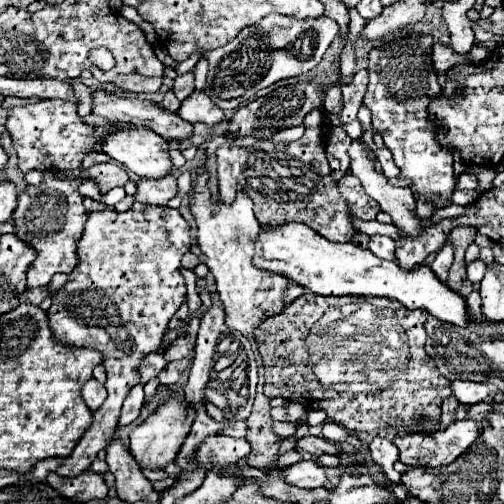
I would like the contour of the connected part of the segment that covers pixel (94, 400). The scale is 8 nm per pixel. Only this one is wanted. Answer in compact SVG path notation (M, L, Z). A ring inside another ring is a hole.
M91 378L91 380L87 380L87 382L83 384L81 394L83 394L85 404L87 404L91 410L97 410L97 408L105 402L105 398L107 398L107 390L105 390L105 386L99 384L95 378Z

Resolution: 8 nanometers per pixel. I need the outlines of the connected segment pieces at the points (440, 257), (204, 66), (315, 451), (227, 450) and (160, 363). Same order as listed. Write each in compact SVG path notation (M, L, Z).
M447 240L447 242L443 244L443 248L439 248L437 258L435 258L433 264L431 264L431 270L435 270L435 274L439 276L439 280L445 282L451 264L453 264L453 244Z
M201 58L193 69L195 76L195 90L204 91L207 84L207 74L209 69L208 60Z
M305 436L305 438L297 438L295 440L295 448L309 452L313 456L321 456L321 454L339 454L339 448L335 444L331 444L325 438L317 438L317 436Z
M219 434L205 438L199 444L195 458L203 466L227 466L227 464L237 464L241 458L249 456L249 452L251 446L247 440Z
M147 354L147 356L143 356L143 360L139 364L141 382L149 382L149 378L157 376L165 366L167 366L167 360L163 360L161 354Z

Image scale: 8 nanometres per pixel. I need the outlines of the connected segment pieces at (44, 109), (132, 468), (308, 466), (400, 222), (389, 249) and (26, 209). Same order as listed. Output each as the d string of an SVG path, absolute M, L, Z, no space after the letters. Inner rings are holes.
M39 100L25 106L7 108L7 130L19 156L21 172L39 170L71 170L81 168L87 152L93 148L93 128L85 126L77 116L77 106L59 100Z
M113 438L105 450L107 450L105 462L109 464L109 472L115 476L117 496L121 500L159 502L159 494L153 490L153 484L143 476L135 458L119 438Z
M301 460L293 466L279 468L279 474L283 474L285 482L291 482L291 486L299 488L319 488L327 480L323 468L313 460Z
M353 140L349 148L351 174L361 180L367 196L371 196L383 212L387 212L393 224L409 238L417 238L423 230L421 220L415 214L415 198L409 188L395 188L387 182L383 174L375 172L373 162L363 152L363 142Z
M373 236L369 240L369 250L379 258L387 258L387 260L395 258L395 242L387 236Z
M47 172L41 186L27 186L27 190L19 194L19 204L13 212L17 226L15 234L37 250L37 258L27 270L29 288L45 288L53 275L57 272L69 274L71 268L77 264L75 242L79 240L89 216L83 206L83 198L77 192L77 186L79 180L67 180L59 178L53 172Z

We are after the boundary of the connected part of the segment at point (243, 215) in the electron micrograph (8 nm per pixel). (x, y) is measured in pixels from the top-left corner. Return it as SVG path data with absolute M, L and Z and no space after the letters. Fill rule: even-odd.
M205 168L199 172L195 180L195 192L191 198L191 212L197 220L197 244L201 252L207 256L207 266L217 282L217 292L223 302L225 322L227 326L239 330L243 336L253 338L255 328L269 316L281 314L285 310L285 292L291 280L281 274L271 274L269 270L259 270L251 262L251 254L255 248L255 238L259 236L259 222L253 214L253 202L247 198L243 190L239 190L235 202L231 206L221 204L217 214L211 214L211 194L207 190L207 172Z

